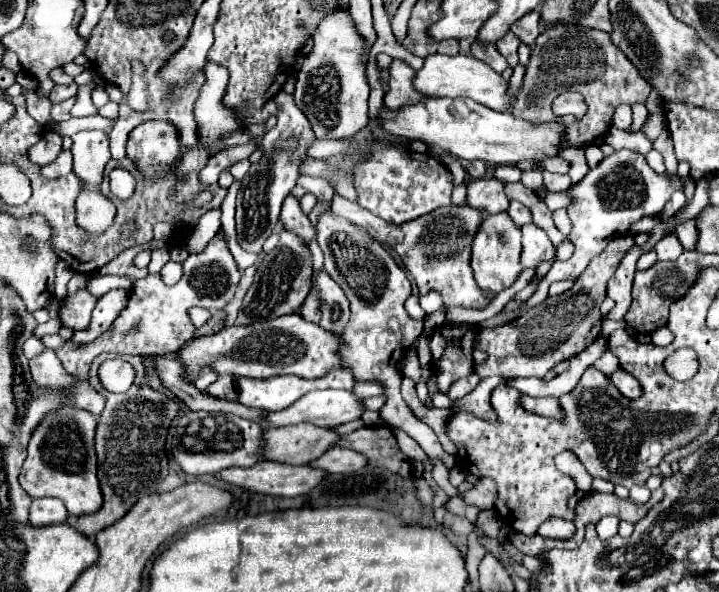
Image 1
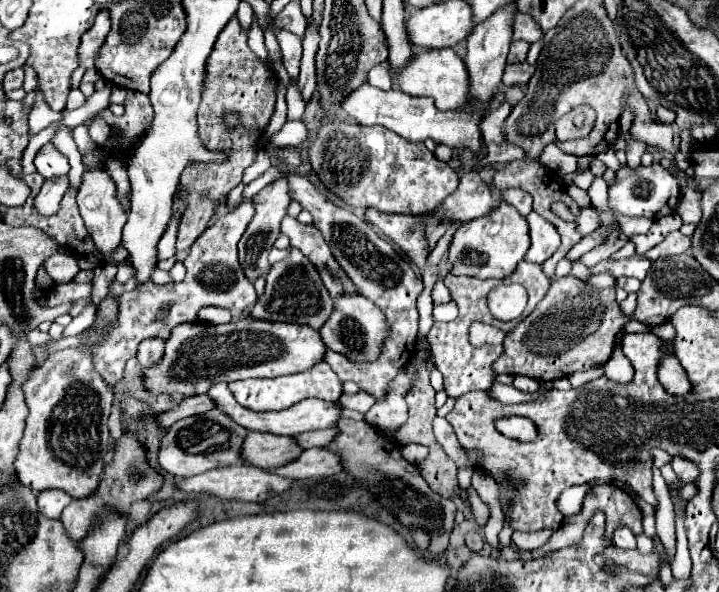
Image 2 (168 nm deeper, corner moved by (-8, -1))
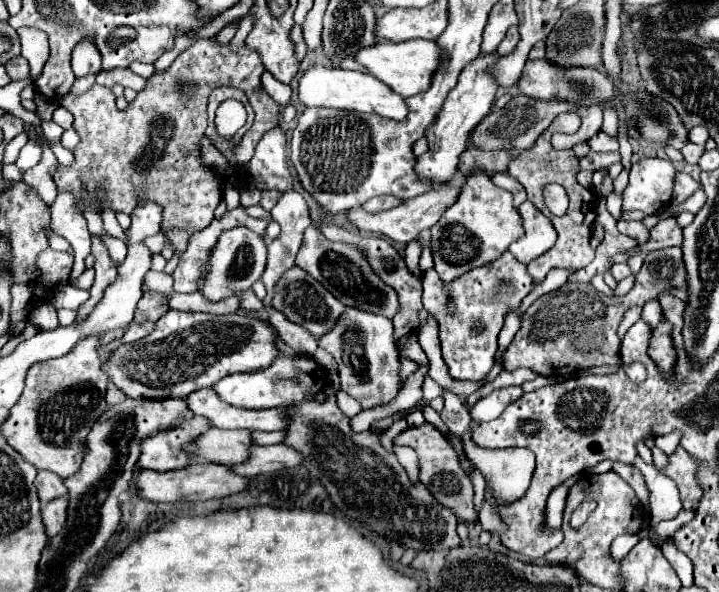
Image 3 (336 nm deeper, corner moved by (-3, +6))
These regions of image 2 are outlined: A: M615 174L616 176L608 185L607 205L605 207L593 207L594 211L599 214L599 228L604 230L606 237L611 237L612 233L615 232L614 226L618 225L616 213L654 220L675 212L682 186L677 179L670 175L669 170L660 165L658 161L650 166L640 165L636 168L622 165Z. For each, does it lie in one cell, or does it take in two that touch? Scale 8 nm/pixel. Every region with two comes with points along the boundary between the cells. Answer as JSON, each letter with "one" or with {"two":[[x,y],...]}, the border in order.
{"A":"one"}

